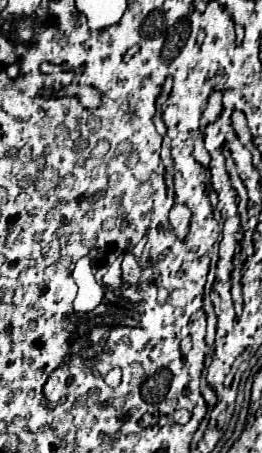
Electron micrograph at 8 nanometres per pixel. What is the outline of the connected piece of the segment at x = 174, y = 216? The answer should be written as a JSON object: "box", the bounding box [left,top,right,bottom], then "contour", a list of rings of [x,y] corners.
{"box":[169,204,191,238],"contour":[[[175,204],[169,212],[169,222],[171,222],[171,228],[175,230],[177,238],[183,238],[187,234],[187,228],[189,228],[189,218],[191,218],[191,210],[185,206],[185,204]]]}

